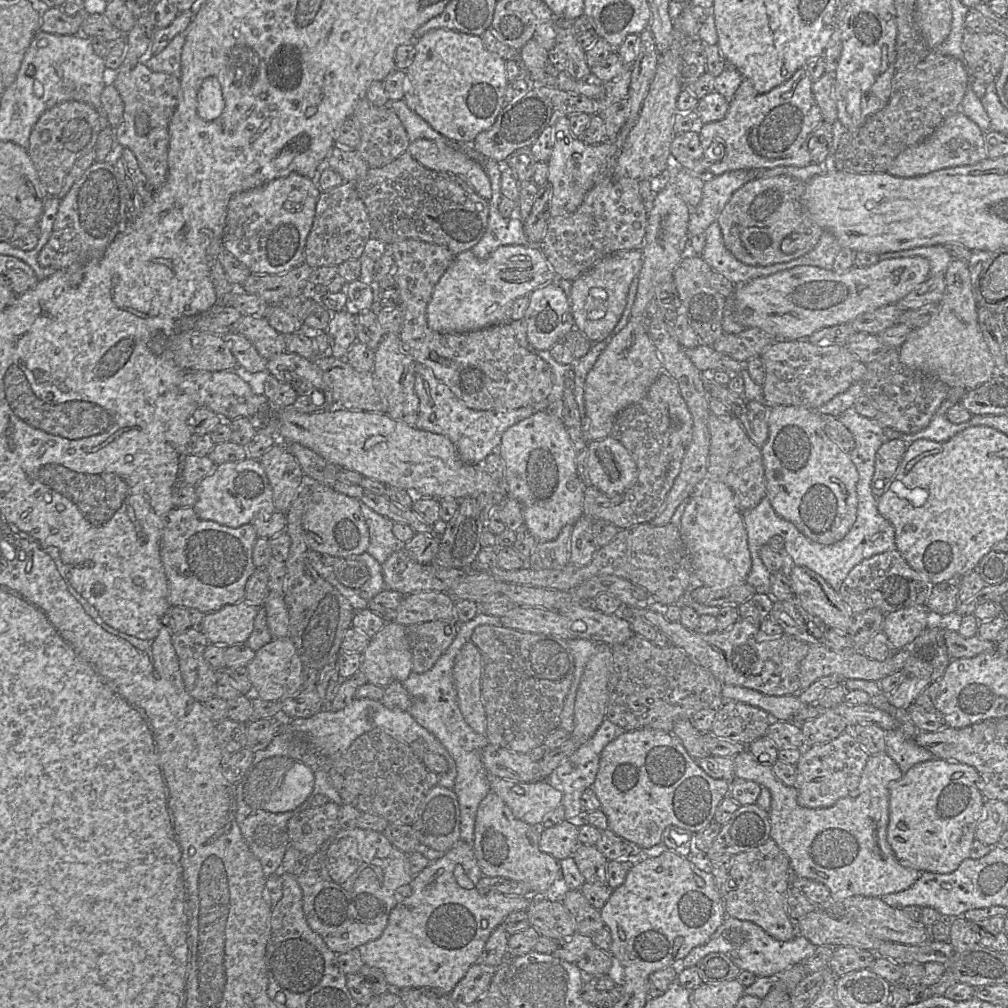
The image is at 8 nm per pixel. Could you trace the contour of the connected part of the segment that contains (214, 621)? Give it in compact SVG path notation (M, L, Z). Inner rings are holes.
M245 599L205 614L201 631L211 644L232 646L245 643L254 629L259 607Z

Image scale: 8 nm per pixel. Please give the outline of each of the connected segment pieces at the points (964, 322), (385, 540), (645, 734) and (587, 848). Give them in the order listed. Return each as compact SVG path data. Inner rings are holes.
M952 259L945 272L945 284L944 294L937 304L937 313L926 325L911 331L906 341L898 348L899 359L910 370L935 377L951 388L963 388L970 391L986 383L994 376L996 374L996 367L979 329L978 306L973 295L966 261Z
M361 502L360 511L369 532L367 553L377 560L378 563L382 564L393 552L403 547L393 535L392 527L394 522L376 513Z
M641 728L625 731L607 744L600 755L599 770L592 788L608 818L608 829L637 844L642 850L648 850L662 843L663 832L668 826L677 826L692 833L705 829L714 821L719 804L729 796L730 784L709 776L671 732Z
M580 844L573 857L586 882L607 882L609 860L595 845Z

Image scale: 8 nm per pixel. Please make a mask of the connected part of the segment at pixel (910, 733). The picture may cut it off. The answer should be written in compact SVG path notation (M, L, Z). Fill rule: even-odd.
M882 694L872 699L872 702L888 712L896 721L894 729L885 731L885 752L897 763L904 774L914 765L935 757L916 743L918 729L911 721L906 709L895 708L888 702L886 696Z

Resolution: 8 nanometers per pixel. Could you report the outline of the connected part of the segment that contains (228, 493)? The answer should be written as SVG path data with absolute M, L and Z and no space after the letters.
M246 457L245 459L241 461L226 462L226 463L222 463L219 465L215 465L214 469L212 470L210 474L208 474L202 480L200 480L200 482L198 482L197 485L191 485L191 486L195 486L195 489L196 489L196 501L193 505L193 509L197 517L203 520L211 520L221 525L225 525L225 526L232 527L232 528L237 528L242 525L251 523L253 519L256 517L256 515L259 513L273 513L274 511L276 511L274 508L274 504L273 504L273 493L272 493L272 489L269 484L269 481L267 479L267 476L264 472L262 465L260 464L259 460L256 460L256 459L250 459Z

